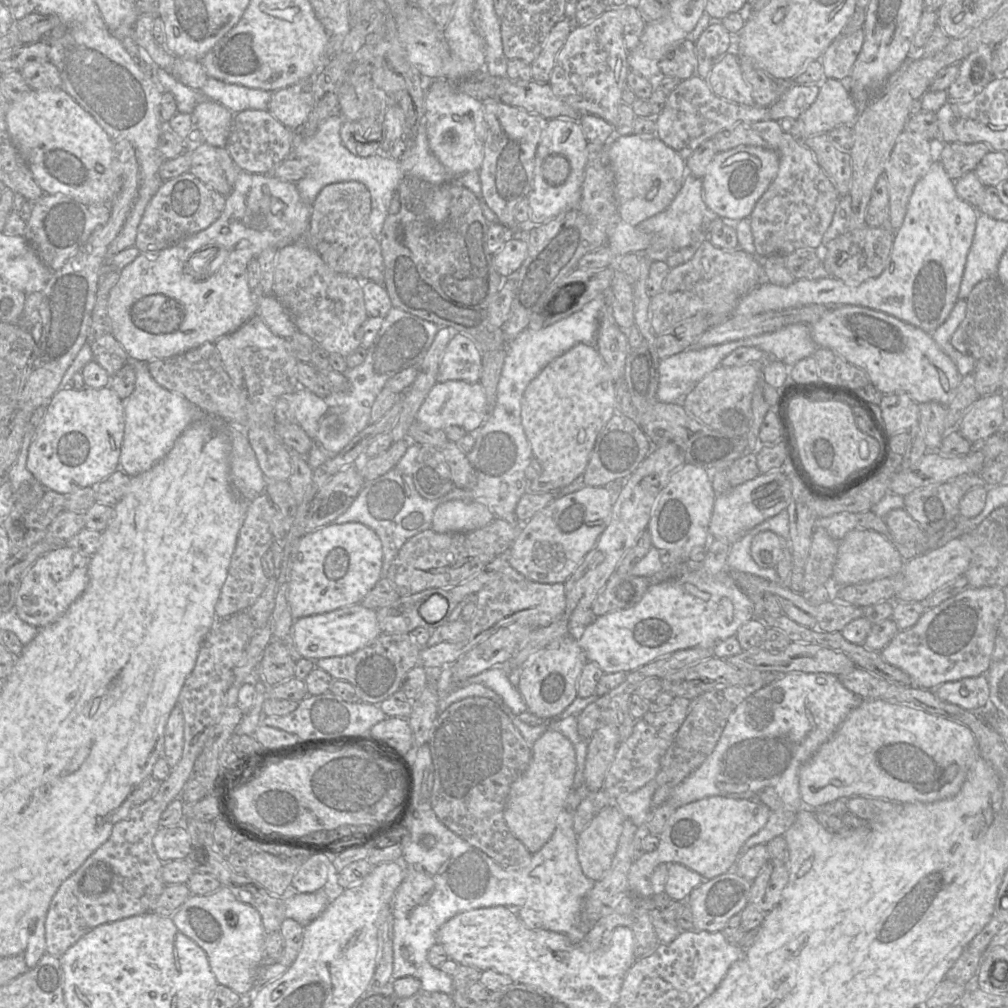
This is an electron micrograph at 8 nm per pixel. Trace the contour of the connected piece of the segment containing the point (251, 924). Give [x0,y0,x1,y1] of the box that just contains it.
[171,886,266,996]

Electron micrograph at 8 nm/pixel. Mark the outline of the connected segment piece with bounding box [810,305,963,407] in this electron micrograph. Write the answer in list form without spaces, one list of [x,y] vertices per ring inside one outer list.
[[[851,305],[828,308],[810,329],[818,347],[831,349],[862,369],[883,395],[904,392],[917,403],[935,401],[947,407],[963,378],[931,333],[878,310]]]

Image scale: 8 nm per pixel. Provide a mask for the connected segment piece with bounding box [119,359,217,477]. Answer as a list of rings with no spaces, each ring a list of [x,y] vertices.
[[[129,359],[136,373],[136,384],[132,394],[124,401],[125,431],[120,454],[119,470],[130,477],[136,476],[151,469],[162,460],[174,446],[183,431],[196,421],[201,419],[217,419],[208,417],[199,407],[191,403],[182,395],[169,391],[160,386],[152,377],[146,362]]]

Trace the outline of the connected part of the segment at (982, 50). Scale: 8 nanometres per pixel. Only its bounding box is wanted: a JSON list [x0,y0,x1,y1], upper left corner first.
[947,45,995,102]

